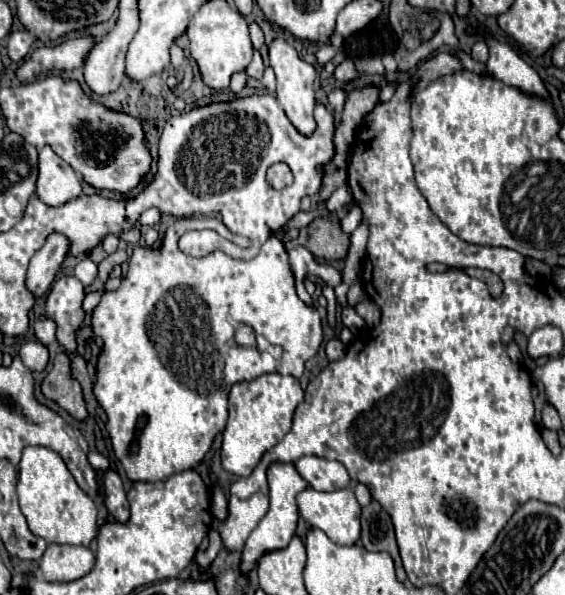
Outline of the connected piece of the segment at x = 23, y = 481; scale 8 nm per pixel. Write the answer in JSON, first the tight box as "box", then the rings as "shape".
{"box":[18,447,98,545],"shape":[[[26,447],[18,465],[18,499],[20,509],[34,535],[48,539],[48,543],[90,545],[98,533],[96,505],[78,487],[62,457],[48,447]]]}

